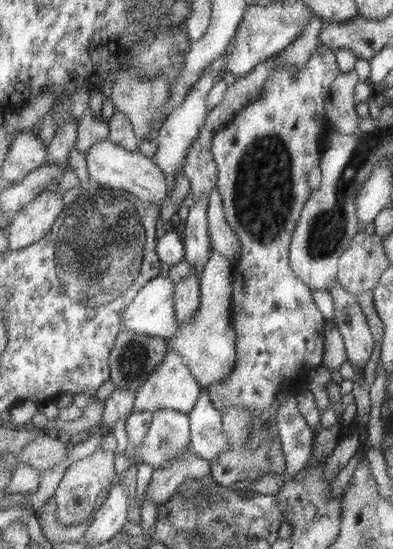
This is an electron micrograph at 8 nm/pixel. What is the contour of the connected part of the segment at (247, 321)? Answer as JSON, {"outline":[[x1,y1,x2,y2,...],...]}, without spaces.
{"outline":[[322,45,318,50,314,51,314,54,312,54,312,57,310,58,310,62,308,62,304,68,300,68,300,70,288,70,288,68,276,70,276,72,270,76,268,84,264,86,262,96,260,96,258,100,254,100,252,104,248,104,244,110,236,113,236,118,234,118,232,122,228,122,228,126,224,126,216,134,212,144,211,151,214,155,219,172,217,188,223,197,226,220,239,236,243,249,241,256,234,263,236,275,233,284,233,313,235,316,234,328,238,335,238,342,236,344,236,349,238,350,237,361,232,374,224,382,217,382,216,384,208,386,208,388,214,406,217,409,224,412,226,408,230,409,232,407,238,407,246,409,247,411,252,411,256,418,255,425,261,425,264,421,270,419,270,416,272,416,272,414,270,414,272,402,277,400,279,394,292,390,292,388,288,388,287,386,290,382,293,383,298,380,298,376,305,372,310,372,310,370,322,367,325,359,327,337,324,332,327,318,315,303,315,295,313,294,311,287,295,273,295,270,292,270,290,253,291,240,295,233,296,225,298,225,300,215,303,214,304,208,314,192,310,182,308,182,308,175,312,169,319,167,319,164,322,162,323,144,325,143,325,140,323,140,324,133,327,132,328,126,332,126,328,121,327,116,327,98,330,96,332,84,334,84,336,78,338,78,341,73,342,71,338,65,335,50,326,45]]}

